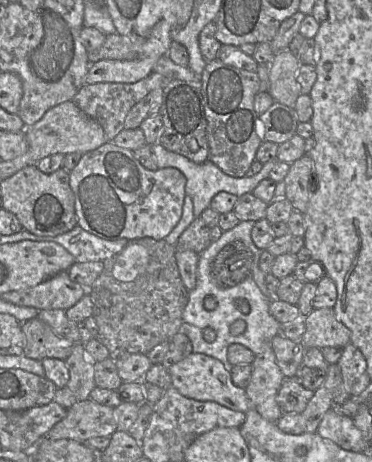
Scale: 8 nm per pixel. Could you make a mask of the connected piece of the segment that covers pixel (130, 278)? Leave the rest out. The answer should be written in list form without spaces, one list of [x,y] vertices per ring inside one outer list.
[[[140,238],[129,240],[128,244],[118,253],[103,261],[103,270],[98,276],[91,288],[88,289],[88,294],[93,303],[93,317],[98,325],[99,341],[106,346],[109,351],[109,357],[116,360],[120,357],[141,353],[147,355],[150,350],[162,342],[170,342],[172,337],[182,330],[183,311],[188,303],[189,290],[185,287],[179,273],[179,268],[176,262],[176,246],[170,245],[165,239],[156,240],[153,238]]]

